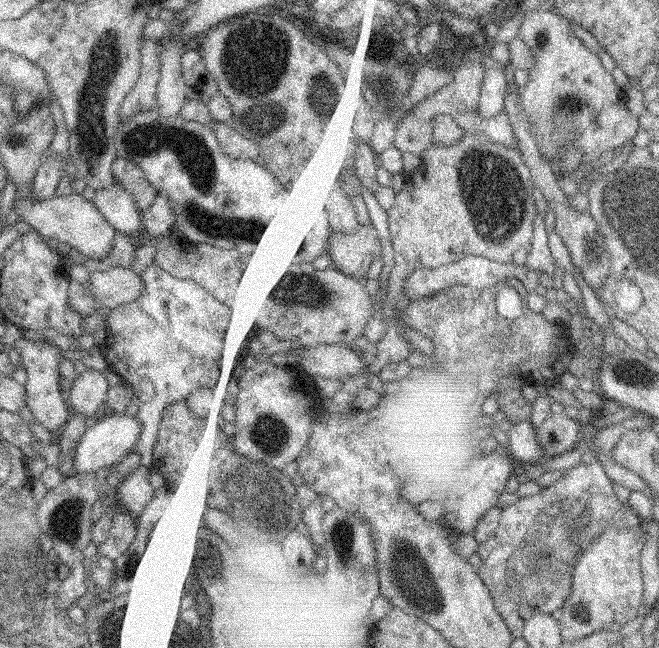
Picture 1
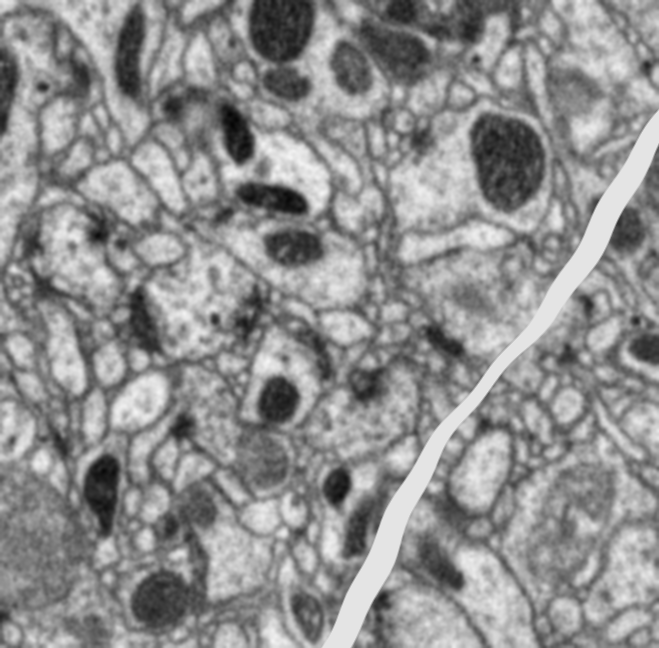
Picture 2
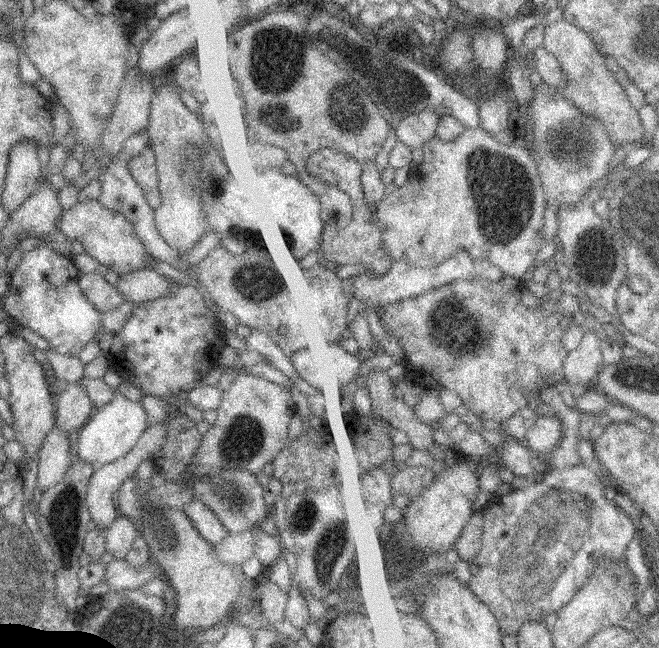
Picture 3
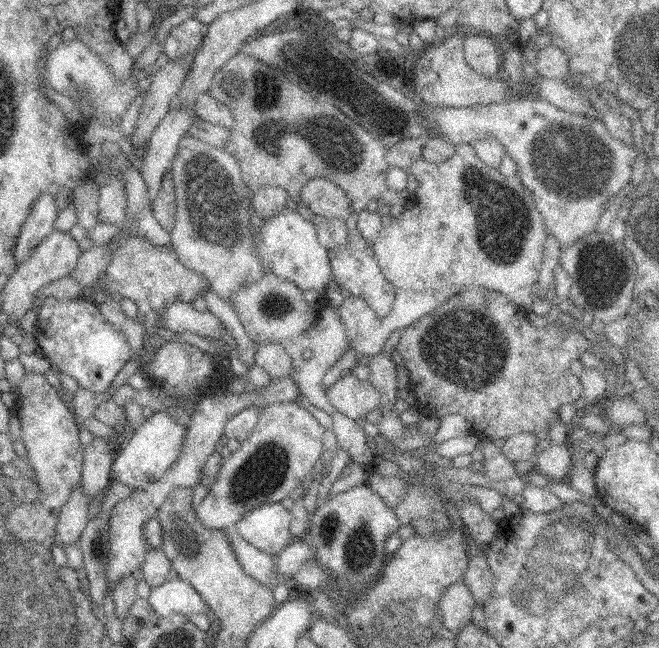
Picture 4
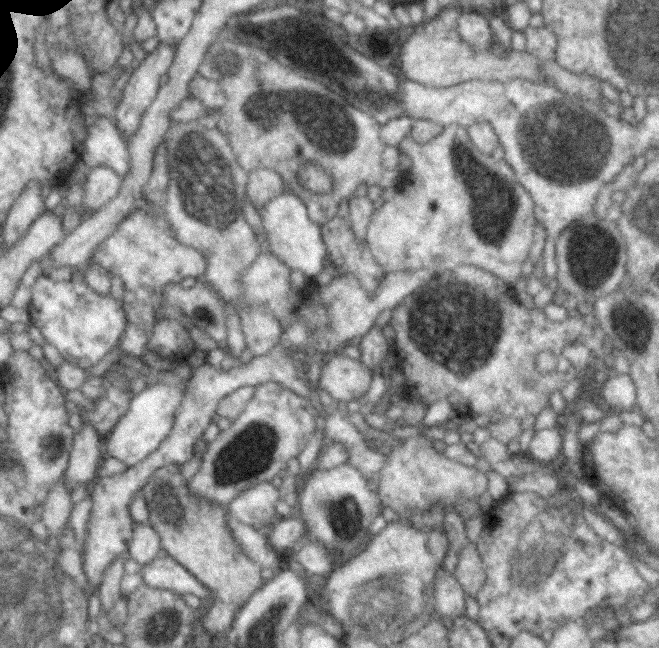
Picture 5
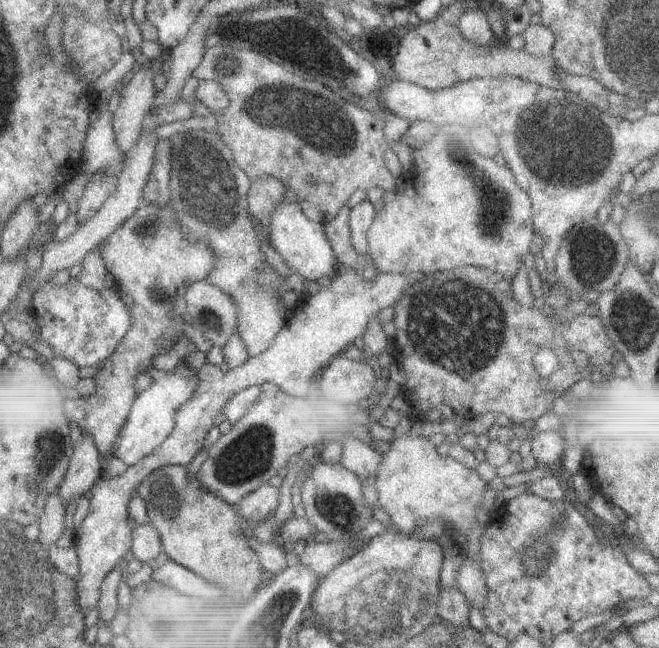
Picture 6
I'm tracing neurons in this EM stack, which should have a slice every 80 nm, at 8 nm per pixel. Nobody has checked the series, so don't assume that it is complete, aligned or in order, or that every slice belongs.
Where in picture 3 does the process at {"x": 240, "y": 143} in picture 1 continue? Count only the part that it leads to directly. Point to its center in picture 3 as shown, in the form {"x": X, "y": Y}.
{"x": 258, "y": 157}

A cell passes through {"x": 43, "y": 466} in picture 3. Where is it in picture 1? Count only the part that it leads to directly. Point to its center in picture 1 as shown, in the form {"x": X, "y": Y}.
{"x": 67, "y": 437}

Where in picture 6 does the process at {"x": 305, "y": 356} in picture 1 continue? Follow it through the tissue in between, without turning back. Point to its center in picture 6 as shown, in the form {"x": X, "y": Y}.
{"x": 342, "y": 381}

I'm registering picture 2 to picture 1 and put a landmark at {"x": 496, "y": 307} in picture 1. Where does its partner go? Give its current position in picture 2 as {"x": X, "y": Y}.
{"x": 497, "y": 269}

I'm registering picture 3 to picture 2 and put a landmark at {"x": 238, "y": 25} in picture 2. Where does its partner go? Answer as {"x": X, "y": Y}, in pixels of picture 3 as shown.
{"x": 234, "y": 59}

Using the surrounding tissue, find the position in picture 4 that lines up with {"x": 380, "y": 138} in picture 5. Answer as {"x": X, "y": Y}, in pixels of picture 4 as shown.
{"x": 389, "y": 160}

